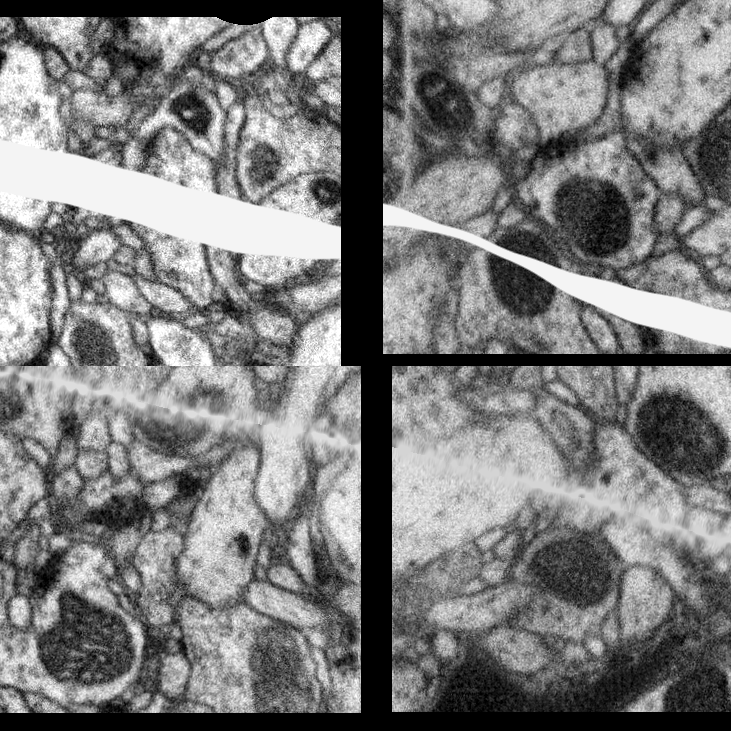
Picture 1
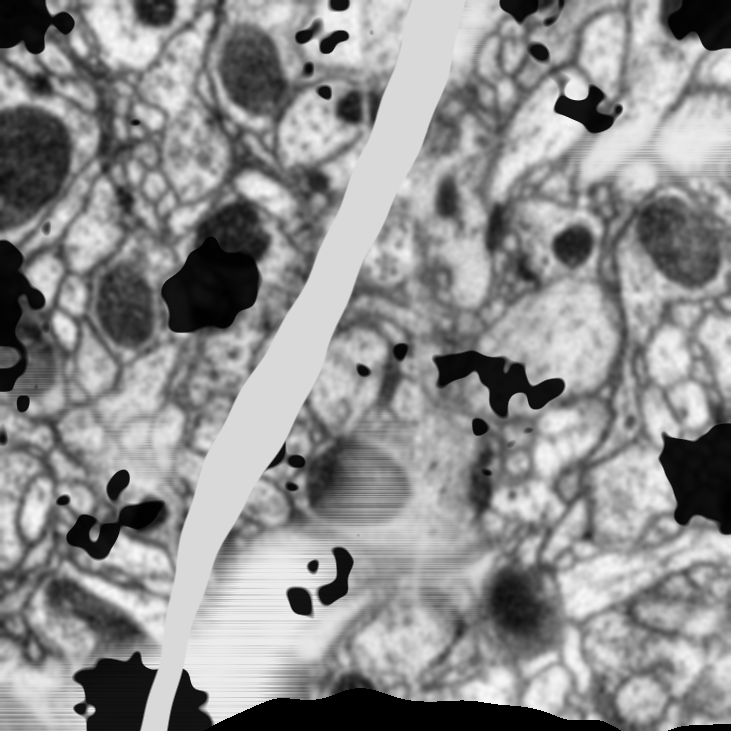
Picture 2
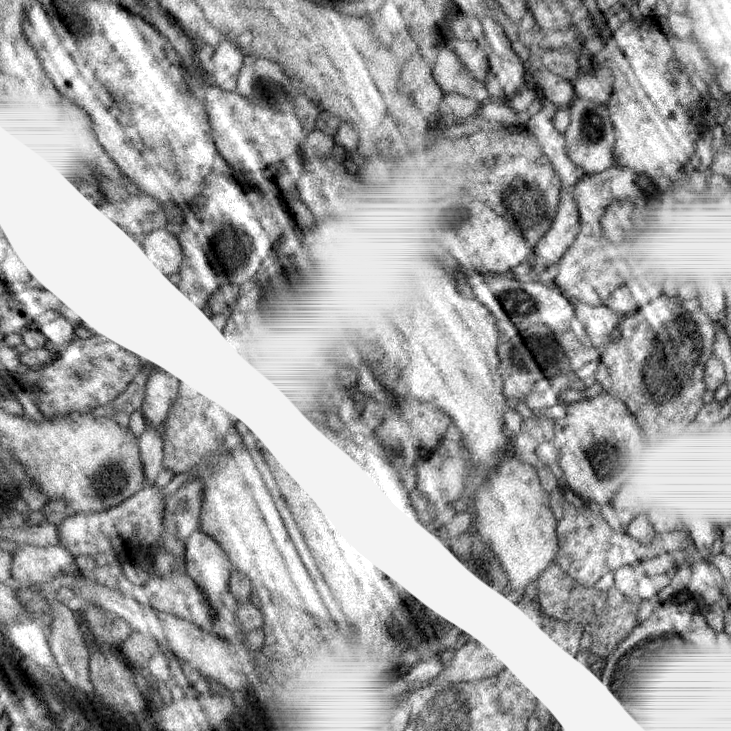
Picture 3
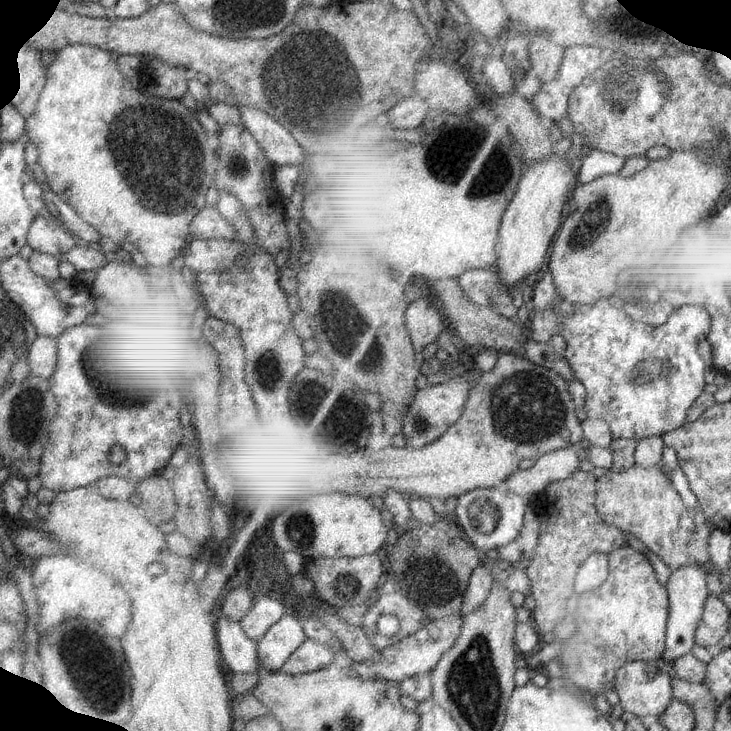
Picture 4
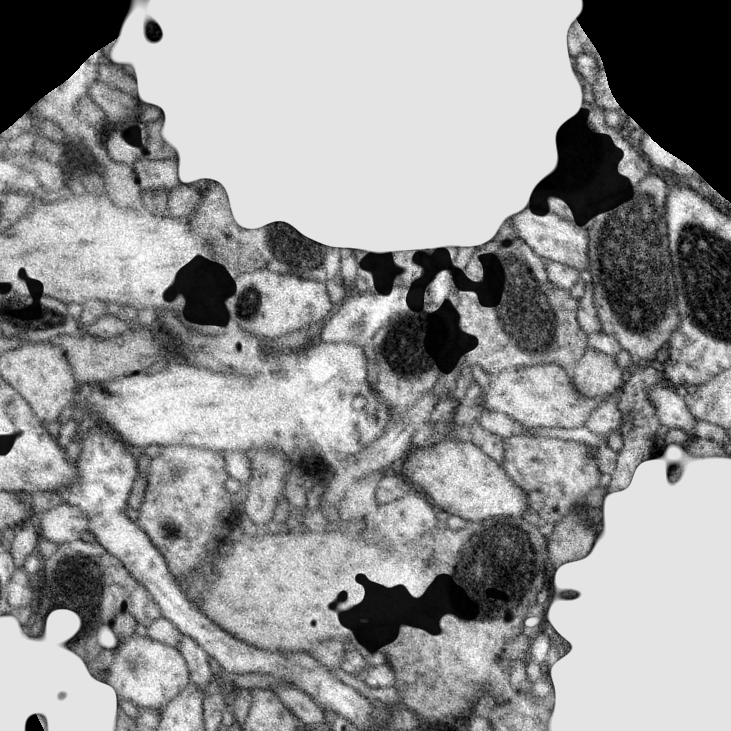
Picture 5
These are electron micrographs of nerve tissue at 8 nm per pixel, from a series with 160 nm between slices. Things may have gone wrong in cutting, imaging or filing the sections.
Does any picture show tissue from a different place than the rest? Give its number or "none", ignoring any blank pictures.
none

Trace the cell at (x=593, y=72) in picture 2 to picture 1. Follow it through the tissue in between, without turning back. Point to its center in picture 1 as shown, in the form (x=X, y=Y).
(x=567, y=97)

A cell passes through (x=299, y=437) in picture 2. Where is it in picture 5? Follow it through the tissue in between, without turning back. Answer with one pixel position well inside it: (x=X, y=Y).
(x=556, y=475)

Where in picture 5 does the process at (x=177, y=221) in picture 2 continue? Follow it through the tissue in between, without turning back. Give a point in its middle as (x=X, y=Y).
(x=359, y=318)

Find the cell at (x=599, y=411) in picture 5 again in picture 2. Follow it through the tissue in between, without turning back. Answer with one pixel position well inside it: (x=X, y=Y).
(x=132, y=438)

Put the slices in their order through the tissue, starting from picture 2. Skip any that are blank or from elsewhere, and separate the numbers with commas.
2, 5, 3, 1, 4

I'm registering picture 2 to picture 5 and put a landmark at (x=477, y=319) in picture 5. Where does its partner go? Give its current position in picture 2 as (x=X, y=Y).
(x=171, y=263)

